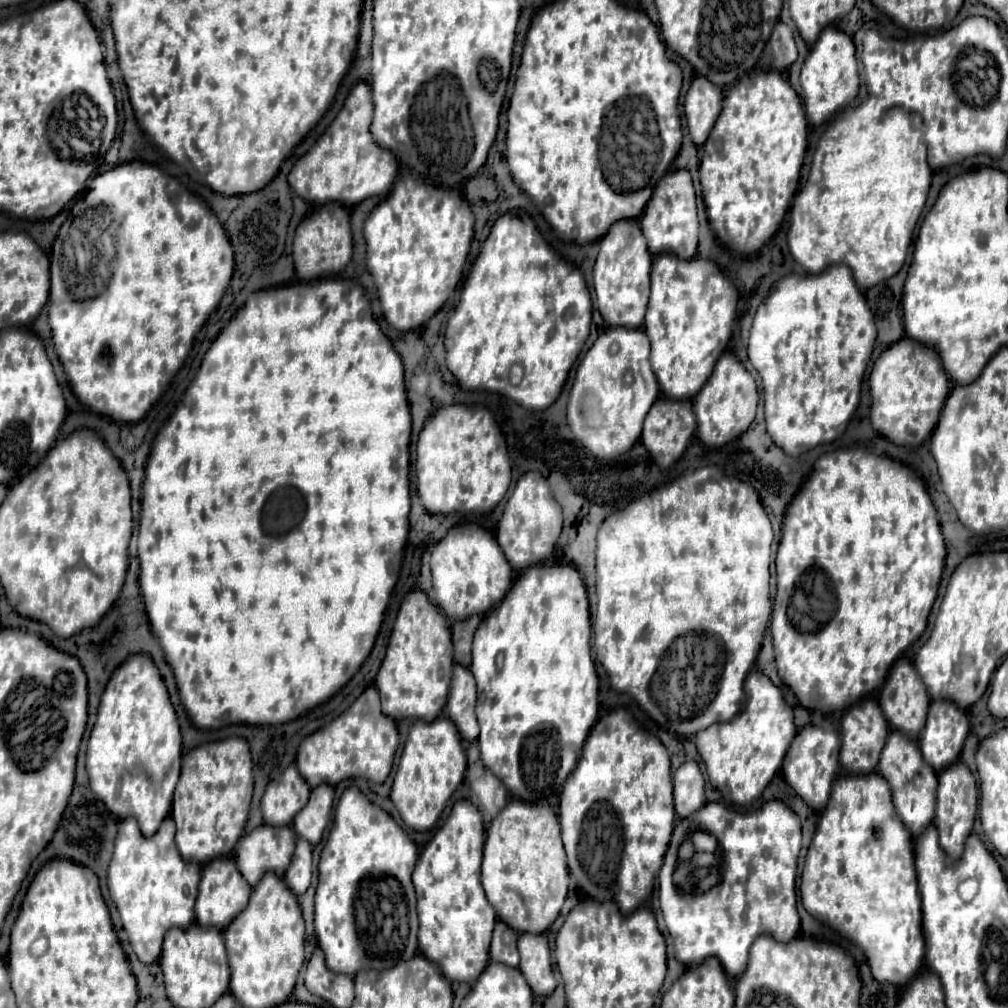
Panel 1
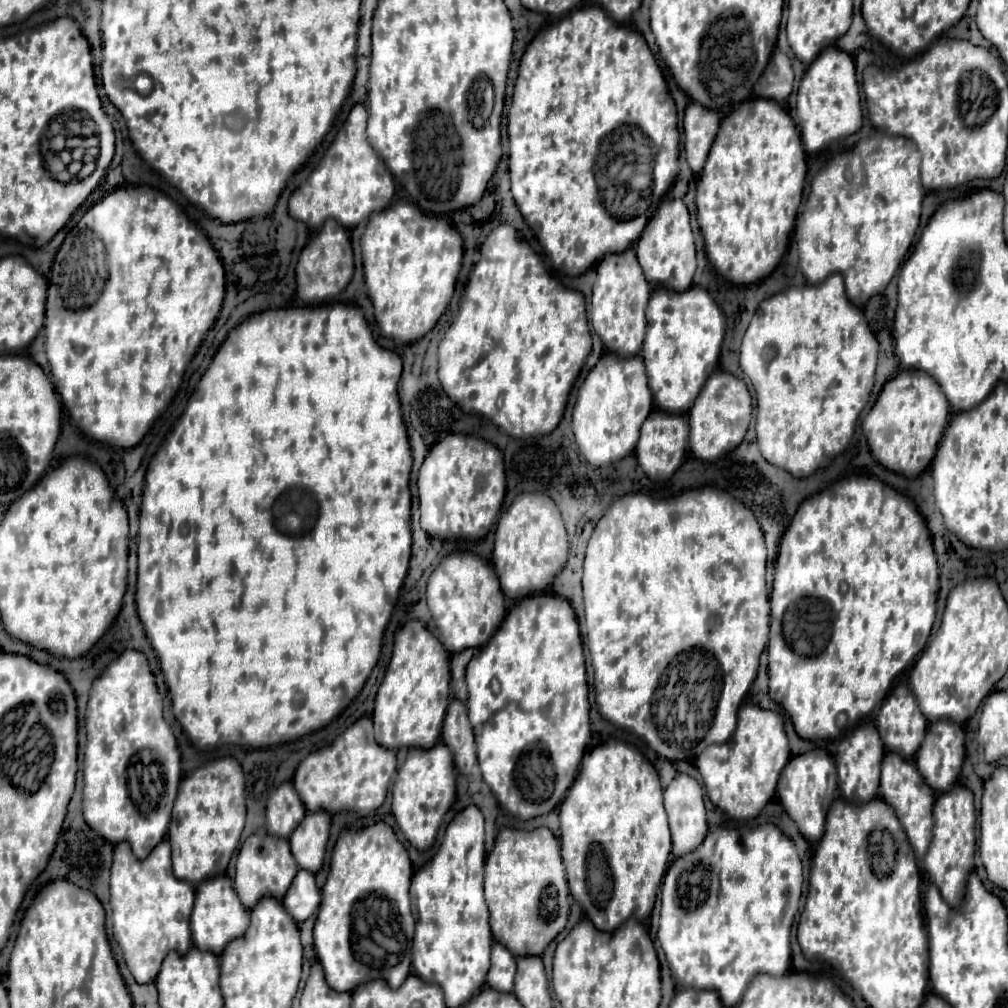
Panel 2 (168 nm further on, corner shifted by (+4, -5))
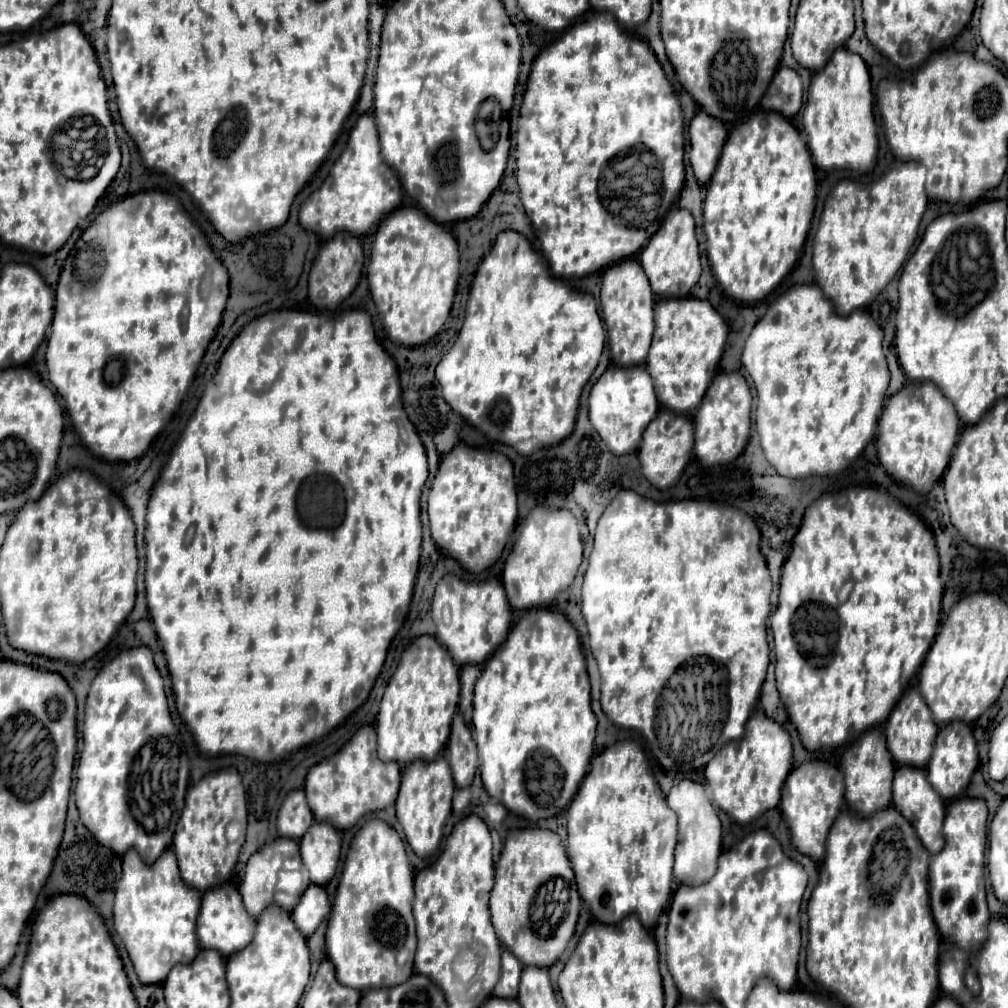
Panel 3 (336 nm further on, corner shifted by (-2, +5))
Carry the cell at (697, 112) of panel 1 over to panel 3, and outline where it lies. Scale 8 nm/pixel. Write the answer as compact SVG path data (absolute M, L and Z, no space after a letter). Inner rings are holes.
M698 112L690 124L690 164L694 168L696 180L706 186L716 170L722 146L728 138L728 130L720 120L712 120L712 116L704 116Z

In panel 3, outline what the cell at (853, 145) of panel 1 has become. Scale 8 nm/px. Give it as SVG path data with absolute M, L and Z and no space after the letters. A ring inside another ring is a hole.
M898 160L894 168L886 172L886 176L882 176L874 184L856 184L850 180L842 180L830 192L822 218L820 218L816 238L814 238L812 262L814 262L814 272L816 272L816 284L824 290L826 298L834 304L840 316L848 316L850 312L858 308L870 306L874 298L886 288L886 284L902 268L918 236L918 226L928 204L924 178L926 178L924 168L920 168L918 164L900 164Z

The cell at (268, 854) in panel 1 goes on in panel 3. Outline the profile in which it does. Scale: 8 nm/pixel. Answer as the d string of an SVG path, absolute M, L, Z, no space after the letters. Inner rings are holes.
M278 838L274 844L266 844L260 852L252 854L248 864L246 864L246 876L242 880L242 886L240 886L240 894L242 894L242 900L244 900L244 906L248 910L248 914L252 918L258 918L262 914L264 908L268 908L270 904L276 904L280 906L282 910L286 912L292 912L294 906L298 904L300 896L296 894L290 894L290 892L282 892L278 888L278 882L280 882L280 874L282 872L290 872L290 874L298 874L300 872L300 878L302 878L302 888L306 888L306 884L310 884L308 880L308 872L302 864L302 858L300 858L300 846L296 840L284 840L284 838Z

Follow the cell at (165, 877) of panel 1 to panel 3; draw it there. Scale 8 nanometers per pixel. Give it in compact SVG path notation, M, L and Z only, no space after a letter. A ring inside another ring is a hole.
M172 850L164 852L164 856L160 856L160 860L152 864L152 868L148 868L136 852L128 852L128 856L122 858L122 878L116 886L116 900L114 900L114 928L128 950L128 956L132 960L140 984L160 984L166 980L174 964L190 964L196 958L200 950L196 940L198 912L200 912L200 892L192 892L192 888L182 884L176 856Z

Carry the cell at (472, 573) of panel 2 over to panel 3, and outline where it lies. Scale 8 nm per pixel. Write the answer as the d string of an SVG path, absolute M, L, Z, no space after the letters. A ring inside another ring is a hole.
M444 576L434 592L432 618L436 624L436 640L448 648L458 666L484 664L500 644L504 644L512 610L508 608L508 598L504 596L504 586L490 578L484 582L464 582L456 576Z

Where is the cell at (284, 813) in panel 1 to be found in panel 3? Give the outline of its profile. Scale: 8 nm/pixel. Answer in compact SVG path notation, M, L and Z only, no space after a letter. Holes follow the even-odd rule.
M294 790L286 796L280 812L278 812L278 834L282 838L302 840L302 836L308 832L308 828L314 824L314 816L306 804L304 790Z

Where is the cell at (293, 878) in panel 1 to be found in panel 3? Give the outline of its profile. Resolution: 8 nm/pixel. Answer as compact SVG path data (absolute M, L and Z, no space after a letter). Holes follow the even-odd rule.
M312 884L300 898L296 912L292 912L292 920L296 928L308 938L316 932L316 928L326 920L330 914L330 900L324 888Z

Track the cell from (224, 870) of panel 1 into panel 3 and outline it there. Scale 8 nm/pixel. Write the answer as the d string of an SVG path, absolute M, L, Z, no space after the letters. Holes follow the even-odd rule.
M224 884L224 888L212 888L212 892L204 892L202 896L202 908L196 924L198 942L202 948L212 948L220 952L224 958L230 958L232 954L240 952L240 948L246 948L252 942L256 928L256 920L244 912L244 904L240 904L240 892L232 884Z

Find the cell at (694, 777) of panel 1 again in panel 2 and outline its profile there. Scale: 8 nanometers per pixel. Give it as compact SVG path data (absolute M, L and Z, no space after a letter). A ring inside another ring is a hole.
M678 774L670 782L670 786L664 790L664 808L668 814L670 832L672 832L672 854L674 854L674 858L678 854L686 854L686 852L694 850L694 846L698 846L698 842L702 842L702 838L706 836L706 830L708 830L704 794L702 794L702 786L696 782L696 778L688 776L688 774Z

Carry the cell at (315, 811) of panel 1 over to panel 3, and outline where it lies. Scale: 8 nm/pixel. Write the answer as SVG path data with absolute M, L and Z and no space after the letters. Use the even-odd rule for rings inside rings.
M312 824L308 836L300 840L300 852L312 884L326 886L338 868L340 834L330 824Z

